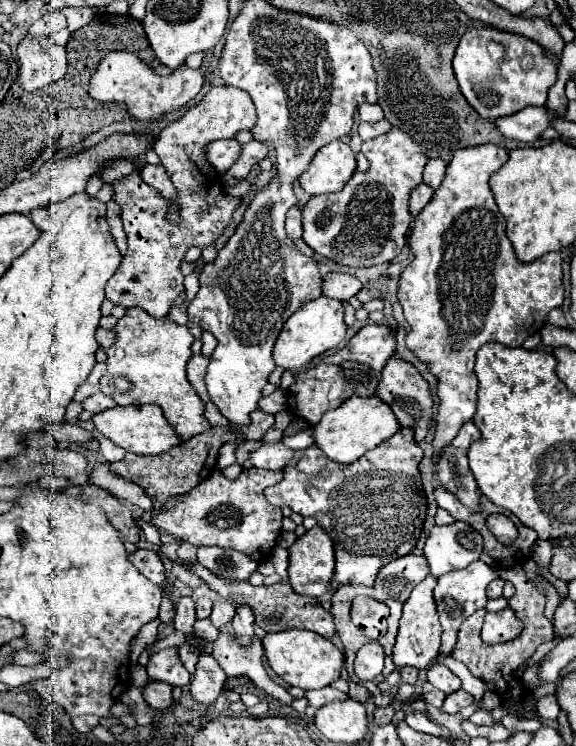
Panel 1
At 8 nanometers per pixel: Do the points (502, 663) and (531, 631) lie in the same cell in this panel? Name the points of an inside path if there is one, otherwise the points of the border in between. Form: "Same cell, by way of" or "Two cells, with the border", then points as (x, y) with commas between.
Same cell, by way of (519, 649)

